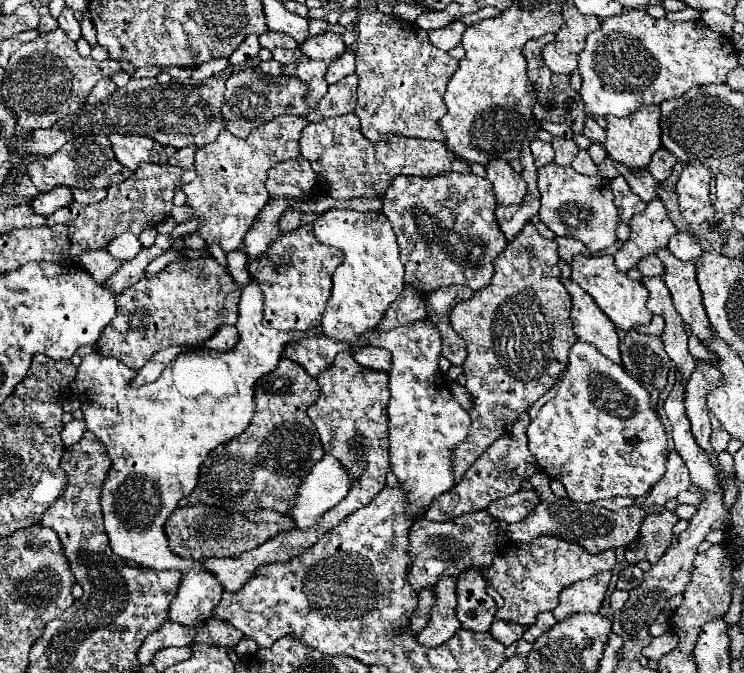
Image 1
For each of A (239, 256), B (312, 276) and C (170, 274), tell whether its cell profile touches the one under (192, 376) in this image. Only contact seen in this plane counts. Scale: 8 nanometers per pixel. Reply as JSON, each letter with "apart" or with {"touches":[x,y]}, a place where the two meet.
{"A":{"touches":[246,285]},"B":{"touches":[273,327]},"C":{"touches":[116,358]}}

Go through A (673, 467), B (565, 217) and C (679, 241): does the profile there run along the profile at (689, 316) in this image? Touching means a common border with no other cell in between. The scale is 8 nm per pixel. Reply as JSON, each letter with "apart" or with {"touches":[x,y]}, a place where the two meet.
{"A":"apart","B":"apart","C":{"touches":[679,258]}}

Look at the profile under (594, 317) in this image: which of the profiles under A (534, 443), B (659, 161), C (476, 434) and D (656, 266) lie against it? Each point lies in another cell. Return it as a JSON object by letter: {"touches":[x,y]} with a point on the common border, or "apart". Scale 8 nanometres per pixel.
{"A":{"touches":[600,352]},"B":"apart","C":{"touches":[570,308]},"D":"apart"}

